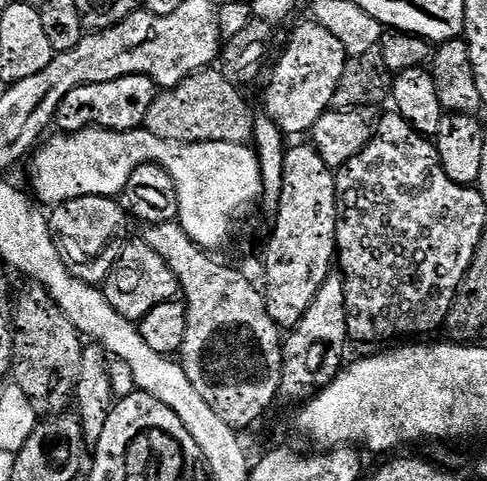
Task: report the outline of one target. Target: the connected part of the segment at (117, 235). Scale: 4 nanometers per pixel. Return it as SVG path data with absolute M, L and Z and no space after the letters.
M81 196L63 204L53 205L48 212L48 223L56 250L62 261L70 267L74 278L82 280L85 284L98 286L110 271L115 271L118 259L122 257L122 247L128 243L126 231L129 230L130 224L132 225L132 220L127 209L113 196Z

